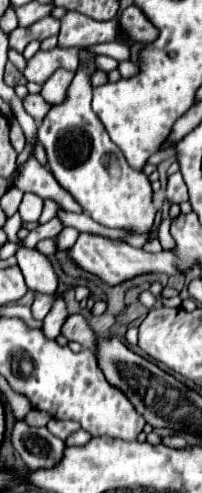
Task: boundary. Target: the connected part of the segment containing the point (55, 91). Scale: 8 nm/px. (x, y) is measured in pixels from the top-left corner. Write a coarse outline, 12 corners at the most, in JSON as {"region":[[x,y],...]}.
{"region":[[58,71],[42,85],[40,95],[52,105],[66,99],[74,73]]}

